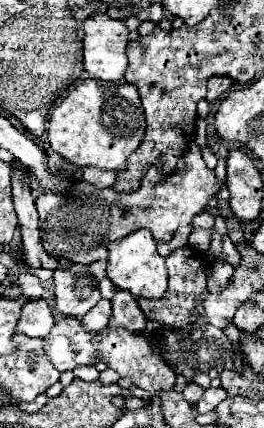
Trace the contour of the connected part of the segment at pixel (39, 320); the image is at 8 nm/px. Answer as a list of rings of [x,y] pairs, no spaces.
[[[28,301],[22,307],[22,317],[18,321],[16,333],[24,333],[28,337],[44,337],[54,325],[54,313],[50,305],[40,301]]]

